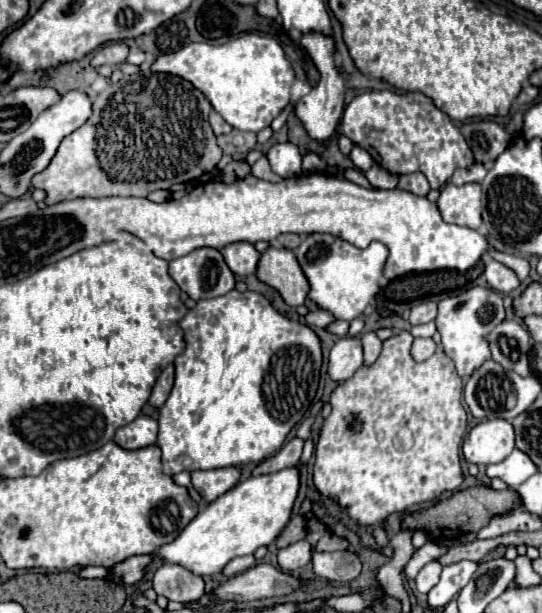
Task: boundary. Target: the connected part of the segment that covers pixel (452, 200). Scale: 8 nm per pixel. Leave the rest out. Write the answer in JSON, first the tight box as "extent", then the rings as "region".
{"extent":[437,182,483,230],"region":[[[447,182],[441,188],[437,206],[445,222],[479,230],[482,223],[482,199],[483,192],[477,182],[463,184],[463,186],[455,186]]]}

